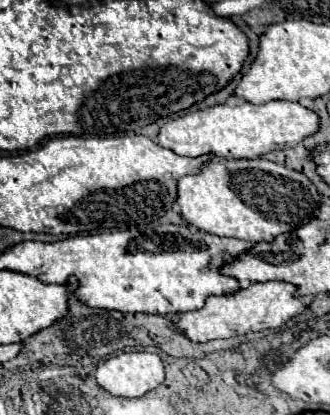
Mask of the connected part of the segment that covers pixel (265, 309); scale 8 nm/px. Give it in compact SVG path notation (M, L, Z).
M267 281L267 283L251 283L233 295L209 295L205 307L197 311L177 313L177 319L171 321L173 329L185 335L193 343L205 343L211 339L235 337L263 329L281 327L293 315L299 315L305 305L295 297L295 287L281 281Z

